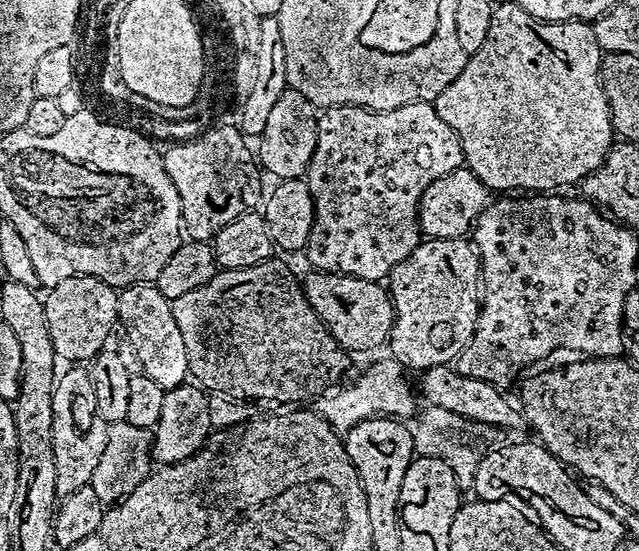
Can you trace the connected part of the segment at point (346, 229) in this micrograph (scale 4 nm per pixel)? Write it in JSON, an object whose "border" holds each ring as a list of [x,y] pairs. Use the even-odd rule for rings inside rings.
{"border":[[[431,103],[409,104],[407,108],[399,112],[377,114],[365,112],[363,108],[335,108],[333,112],[325,112],[320,118],[320,145],[316,151],[316,157],[312,160],[310,179],[314,186],[314,194],[318,202],[318,218],[316,229],[312,235],[310,252],[313,252],[315,259],[322,265],[333,269],[340,269],[346,272],[357,272],[362,276],[379,277],[389,265],[395,263],[400,256],[405,256],[410,249],[415,247],[418,239],[416,227],[416,199],[420,191],[428,182],[438,174],[449,172],[452,168],[461,163],[462,153],[460,151],[460,138],[454,134],[450,126],[437,114]]]}

